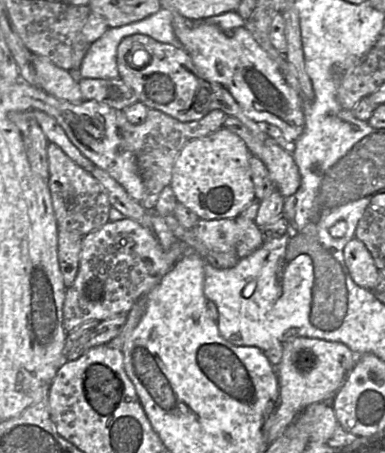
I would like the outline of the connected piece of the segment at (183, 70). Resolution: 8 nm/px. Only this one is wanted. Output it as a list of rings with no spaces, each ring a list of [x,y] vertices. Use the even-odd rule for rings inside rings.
[[[143,34],[130,35],[123,38],[117,48],[117,68],[119,79],[134,90],[138,96],[138,102],[143,103],[149,109],[161,111],[181,122],[199,120],[213,110],[221,110],[227,116],[236,118],[246,117],[239,104],[226,88],[217,82],[207,79],[198,71],[190,55],[183,47],[175,47],[170,44],[160,43]],[[139,50],[147,51],[151,56],[151,60],[145,67],[135,69],[128,65],[126,55],[128,53],[136,53]]]

